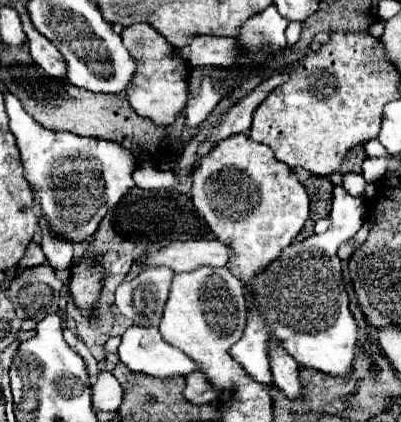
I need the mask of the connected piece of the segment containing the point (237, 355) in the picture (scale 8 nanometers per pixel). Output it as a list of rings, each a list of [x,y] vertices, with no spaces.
[[[335,186],[333,190],[333,210],[329,214],[331,218],[331,228],[325,234],[313,234],[311,238],[303,240],[303,242],[295,242],[289,246],[287,252],[283,252],[283,256],[279,260],[275,260],[275,264],[271,264],[265,272],[261,272],[253,286],[251,292],[247,296],[249,302],[249,318],[247,318],[247,328],[241,336],[241,340],[237,344],[231,346],[229,354],[235,362],[241,364],[241,368],[259,384],[271,384],[271,372],[269,372],[269,350],[267,350],[267,340],[269,340],[269,332],[271,336],[275,336],[281,346],[293,356],[297,358],[299,366],[303,368],[313,368],[319,370],[323,374],[331,374],[331,376],[347,376],[353,368],[355,356],[359,354],[357,348],[357,322],[353,318],[353,314],[349,312],[349,302],[347,302],[347,292],[343,286],[343,278],[341,278],[341,260],[337,258],[337,248],[341,242],[351,240],[357,230],[363,226],[367,216],[367,206],[363,202],[363,198],[353,198],[349,196],[343,186]]]

